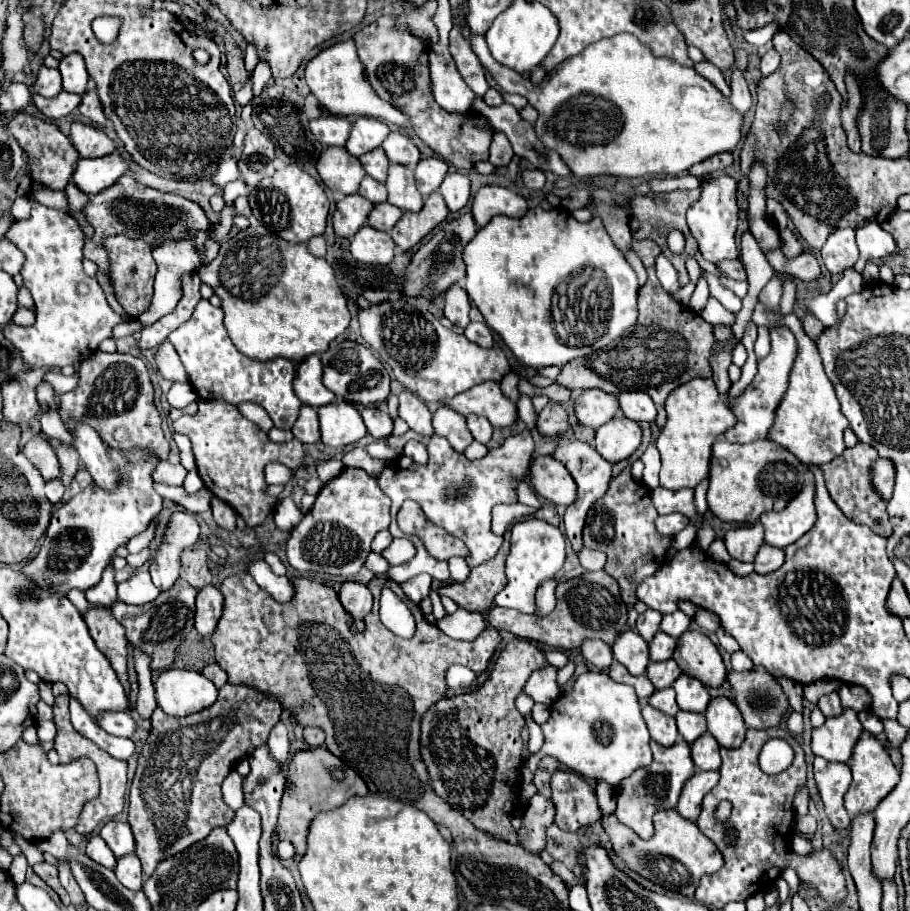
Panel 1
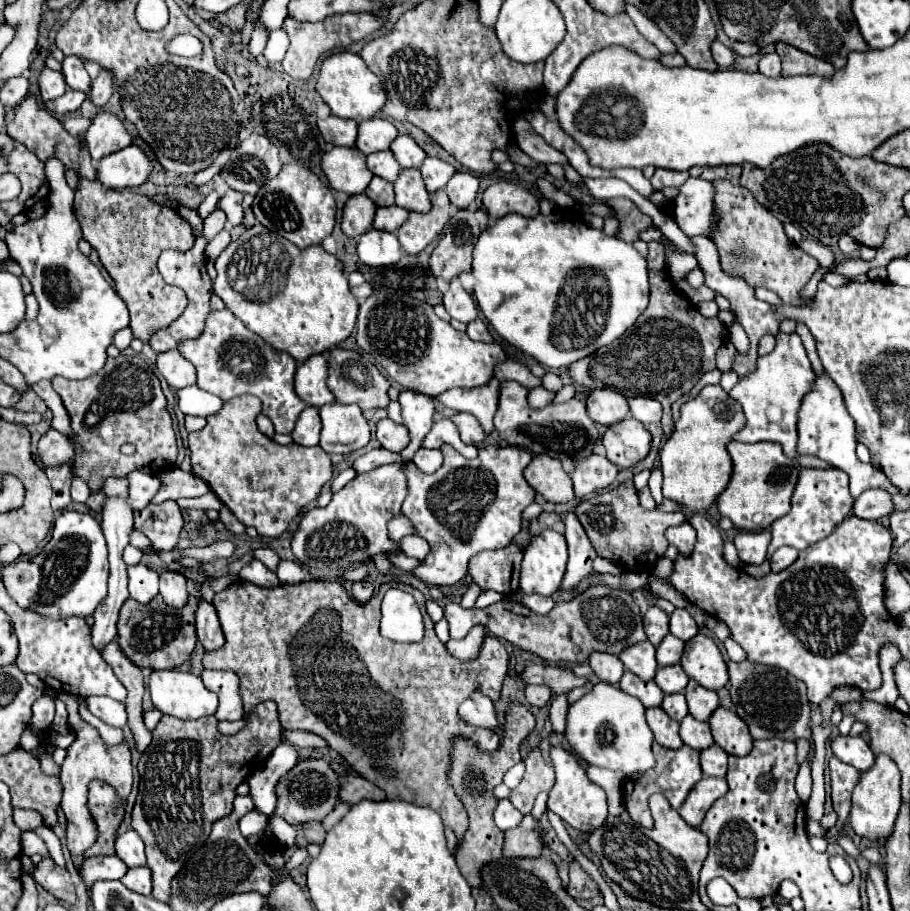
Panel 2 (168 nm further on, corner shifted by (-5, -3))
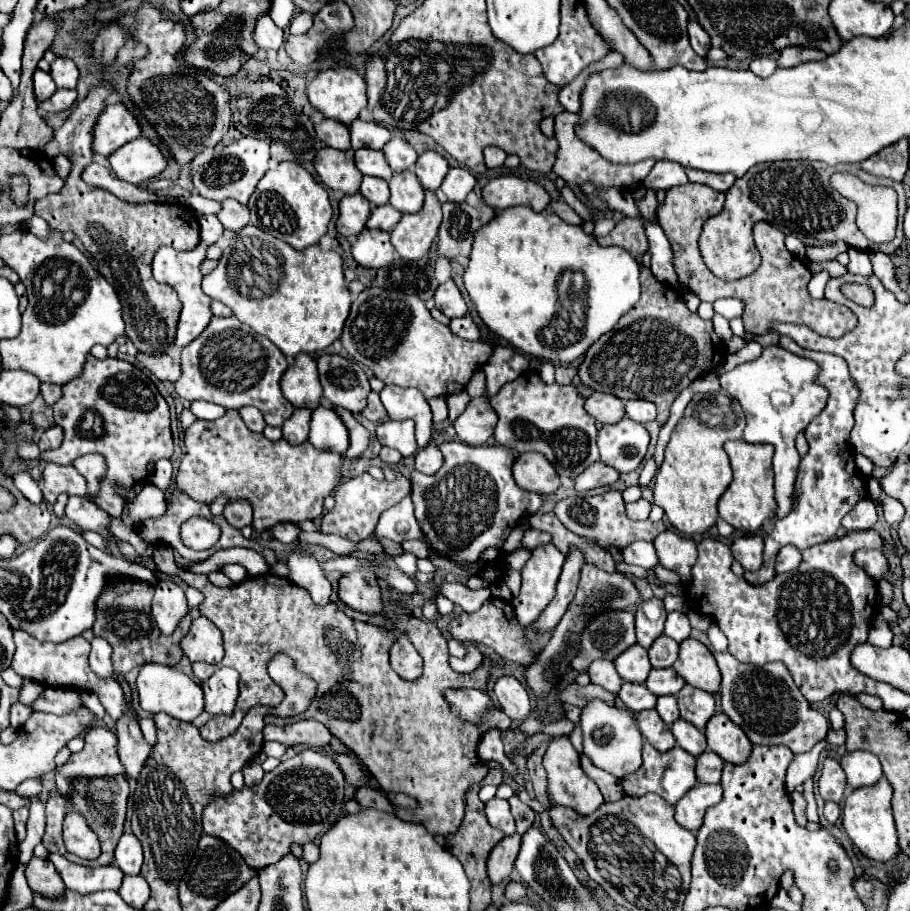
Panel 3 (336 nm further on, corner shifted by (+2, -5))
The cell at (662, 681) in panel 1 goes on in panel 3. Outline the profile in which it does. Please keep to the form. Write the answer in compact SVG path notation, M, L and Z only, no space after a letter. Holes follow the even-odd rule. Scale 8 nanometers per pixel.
M652 669L646 679L646 687L658 697L676 695L684 685L686 681L680 675L676 675L674 669Z

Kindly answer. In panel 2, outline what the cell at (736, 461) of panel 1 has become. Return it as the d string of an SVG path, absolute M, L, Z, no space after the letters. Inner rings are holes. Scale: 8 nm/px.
M731 441L727 451L733 459L733 477L727 489L719 495L717 507L723 517L729 517L737 529L759 531L791 509L791 495L797 485L799 467L793 459L785 457L779 443L739 443Z

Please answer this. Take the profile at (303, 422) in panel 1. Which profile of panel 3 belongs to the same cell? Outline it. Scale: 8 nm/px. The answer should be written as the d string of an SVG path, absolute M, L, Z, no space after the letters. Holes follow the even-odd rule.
M296 409L294 415L290 415L290 419L284 423L282 431L284 431L284 439L288 443L300 445L304 441L308 441L308 425L310 425L310 409Z

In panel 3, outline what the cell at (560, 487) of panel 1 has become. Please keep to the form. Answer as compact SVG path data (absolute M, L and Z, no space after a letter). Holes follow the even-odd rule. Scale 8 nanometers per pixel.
M522 453L512 467L512 475L522 489L534 491L538 495L556 493L556 489L560 487L556 469L540 453Z

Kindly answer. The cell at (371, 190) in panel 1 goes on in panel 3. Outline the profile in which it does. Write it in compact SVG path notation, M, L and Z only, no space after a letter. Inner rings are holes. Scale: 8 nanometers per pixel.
M364 177L360 185L360 193L372 203L372 205L386 205L390 199L388 183L378 177Z

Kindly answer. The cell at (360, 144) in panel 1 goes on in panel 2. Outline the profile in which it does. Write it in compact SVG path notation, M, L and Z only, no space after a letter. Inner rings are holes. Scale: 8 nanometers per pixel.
M371 117L359 123L359 135L355 147L361 153L375 153L375 151L385 151L389 149L391 141L399 135L395 125L387 119L381 117Z

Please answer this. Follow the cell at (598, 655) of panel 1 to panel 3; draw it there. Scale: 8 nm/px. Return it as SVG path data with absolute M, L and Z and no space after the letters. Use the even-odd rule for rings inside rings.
M604 659L592 661L592 665L588 667L588 675L590 675L590 681L592 681L592 683L602 685L604 689L608 689L608 691L614 693L614 695L616 695L616 693L620 691L620 687L622 687L622 679L620 679L620 675L616 673L612 661L604 661Z

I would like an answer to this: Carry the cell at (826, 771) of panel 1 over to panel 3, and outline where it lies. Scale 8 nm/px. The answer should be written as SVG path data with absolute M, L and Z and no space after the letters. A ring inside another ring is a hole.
M828 757L822 763L822 775L818 781L818 789L820 789L820 795L824 797L824 801L842 803L844 789L846 789L846 775L836 759Z

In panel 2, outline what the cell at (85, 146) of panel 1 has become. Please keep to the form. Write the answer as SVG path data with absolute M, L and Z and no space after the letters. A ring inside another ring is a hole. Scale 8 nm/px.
M101 111L97 113L97 117L93 119L91 127L85 133L85 141L87 141L87 149L93 157L93 161L97 163L99 159L131 145L131 135L125 129L123 121L109 113L109 111Z

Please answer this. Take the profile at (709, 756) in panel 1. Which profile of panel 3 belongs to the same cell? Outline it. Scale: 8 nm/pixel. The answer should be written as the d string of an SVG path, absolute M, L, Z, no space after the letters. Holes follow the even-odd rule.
M704 751L704 755L696 757L698 783L720 783L722 765L724 765L724 761L716 753Z

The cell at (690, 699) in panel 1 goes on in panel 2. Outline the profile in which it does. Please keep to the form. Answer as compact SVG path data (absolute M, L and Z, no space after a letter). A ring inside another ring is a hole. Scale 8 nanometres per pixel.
M689 681L685 687L685 697L689 705L689 715L699 721L709 721L711 713L719 707L719 697L715 691L701 687L695 681Z

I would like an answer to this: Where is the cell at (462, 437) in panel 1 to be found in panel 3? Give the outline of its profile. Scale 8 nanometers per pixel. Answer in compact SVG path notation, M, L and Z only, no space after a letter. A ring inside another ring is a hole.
M476 397L468 403L462 415L454 421L454 429L458 433L458 439L466 445L484 445L488 437L494 433L496 425L496 413L494 409L484 403L484 399Z

